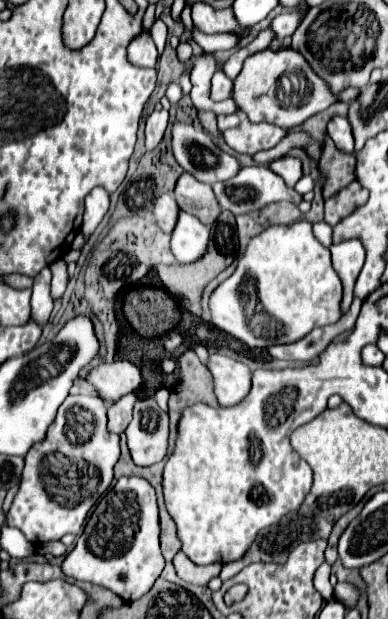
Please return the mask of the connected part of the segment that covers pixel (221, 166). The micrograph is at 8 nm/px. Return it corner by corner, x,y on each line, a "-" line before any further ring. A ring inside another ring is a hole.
172,118
172,140
170,140
170,146
172,146
172,154
176,158
176,162
184,168
184,172
192,174
196,180
204,182
204,184
214,184
216,180
228,180
232,176
236,176
236,172
240,170
238,166
238,160
232,158
230,154
226,154
224,150
220,150
206,132
202,132
200,128
192,126
192,124
186,124
186,122
180,122
176,118

